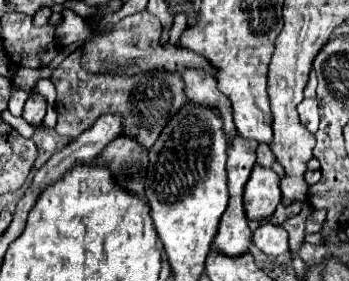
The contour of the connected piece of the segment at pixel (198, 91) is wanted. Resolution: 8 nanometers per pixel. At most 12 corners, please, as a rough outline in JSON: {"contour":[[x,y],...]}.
{"contour":[[202,68],[182,72],[190,100],[212,104],[224,120],[228,140],[236,128],[230,100],[216,88],[216,80]]}

